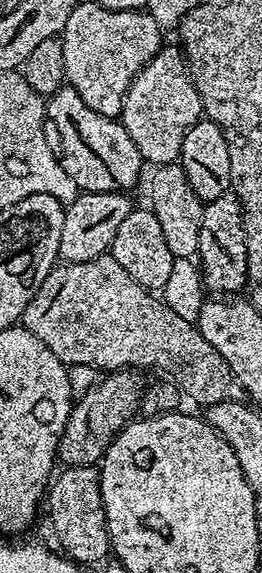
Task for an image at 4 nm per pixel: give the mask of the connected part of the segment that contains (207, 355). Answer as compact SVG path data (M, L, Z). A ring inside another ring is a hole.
M109 254L92 258L92 262L79 264L59 263L44 278L40 290L28 302L20 321L60 362L67 366L92 366L99 370L140 370L148 368L174 368L173 375L183 393L201 406L224 402L243 395L242 385L235 380L228 362L198 332L193 323L184 321L175 311L167 308L164 300L153 291L140 286Z

